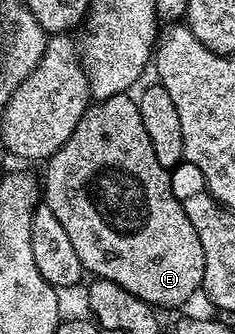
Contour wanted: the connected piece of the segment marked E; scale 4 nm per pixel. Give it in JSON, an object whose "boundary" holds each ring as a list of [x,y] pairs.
{"boundary":[[[130,92],[121,93],[113,95],[112,98],[96,100],[88,105],[85,115],[81,115],[81,123],[77,123],[77,127],[73,127],[73,135],[69,135],[69,139],[65,139],[65,143],[59,150],[47,158],[45,162],[47,170],[41,173],[41,197],[49,207],[49,211],[53,211],[53,215],[57,215],[61,227],[65,227],[65,232],[69,235],[69,240],[73,242],[73,247],[77,251],[77,259],[81,259],[84,270],[92,278],[117,283],[121,287],[125,287],[125,291],[137,295],[137,299],[141,299],[146,305],[152,307],[160,307],[159,305],[181,307],[185,303],[185,299],[202,286],[205,275],[205,251],[201,247],[199,232],[193,227],[193,223],[189,223],[189,215],[185,215],[180,194],[175,194],[175,189],[171,186],[172,174],[157,161],[156,152],[153,151],[149,134],[145,131],[145,124],[141,119],[138,100],[131,96]]]}

